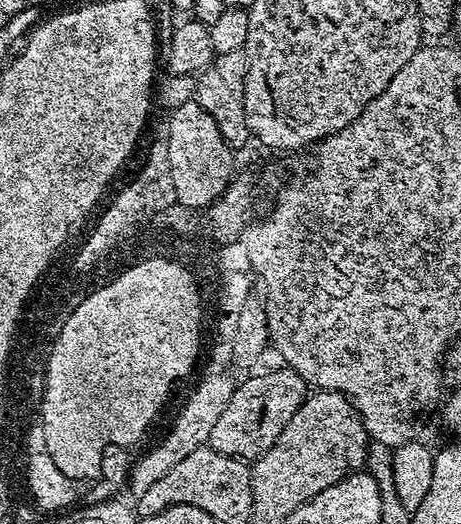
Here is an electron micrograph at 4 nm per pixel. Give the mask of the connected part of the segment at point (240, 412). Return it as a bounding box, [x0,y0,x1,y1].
[209,366,309,462]

